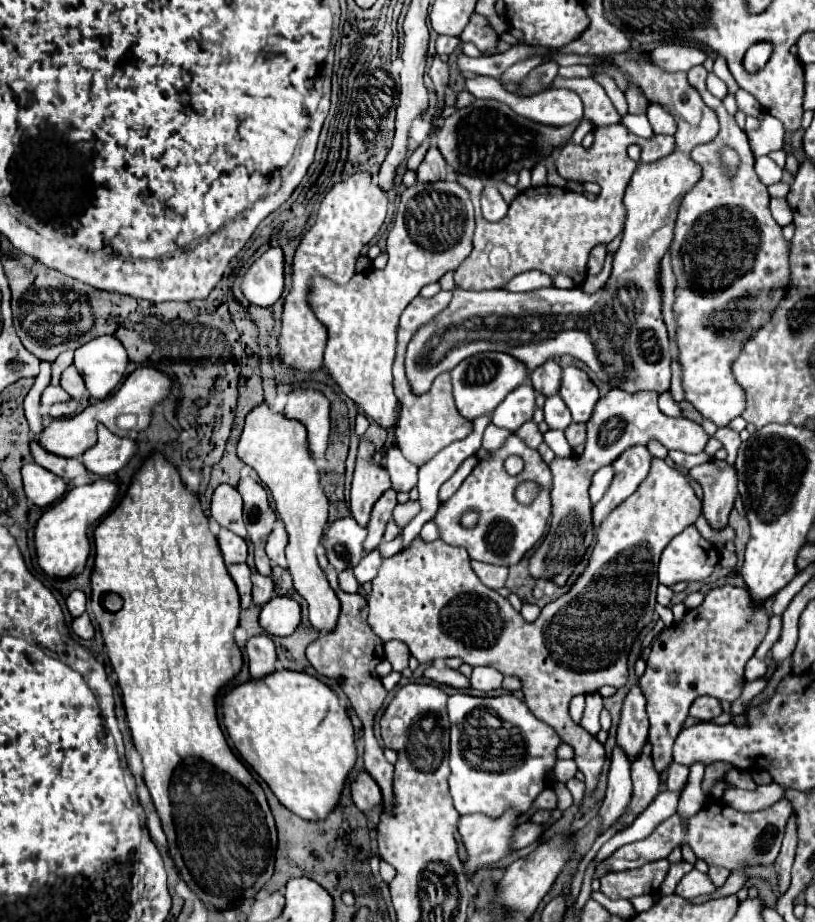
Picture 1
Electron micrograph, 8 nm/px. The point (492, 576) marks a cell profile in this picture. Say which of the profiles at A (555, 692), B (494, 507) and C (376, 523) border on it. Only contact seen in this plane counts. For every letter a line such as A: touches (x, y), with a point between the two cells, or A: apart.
A: touches (479, 579)
B: touches (489, 563)
C: apart

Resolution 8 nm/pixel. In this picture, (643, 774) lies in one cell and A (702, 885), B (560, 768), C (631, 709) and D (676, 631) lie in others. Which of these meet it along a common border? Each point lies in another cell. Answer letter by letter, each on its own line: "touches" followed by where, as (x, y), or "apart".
A: apart
B: apart
C: touches (640, 753)
D: touches (652, 758)

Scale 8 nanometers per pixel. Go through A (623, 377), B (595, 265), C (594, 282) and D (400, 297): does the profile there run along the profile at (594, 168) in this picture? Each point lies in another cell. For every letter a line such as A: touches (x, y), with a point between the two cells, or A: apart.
A: touches (635, 169)
B: touches (590, 252)
C: touches (583, 281)
D: touches (474, 220)

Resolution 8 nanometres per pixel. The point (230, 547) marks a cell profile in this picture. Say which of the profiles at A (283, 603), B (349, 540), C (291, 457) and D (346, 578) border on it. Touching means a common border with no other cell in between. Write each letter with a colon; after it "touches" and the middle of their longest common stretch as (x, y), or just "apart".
A: apart
B: apart
C: apart
D: apart

